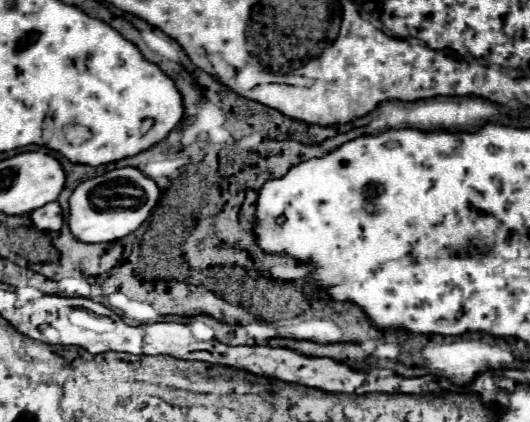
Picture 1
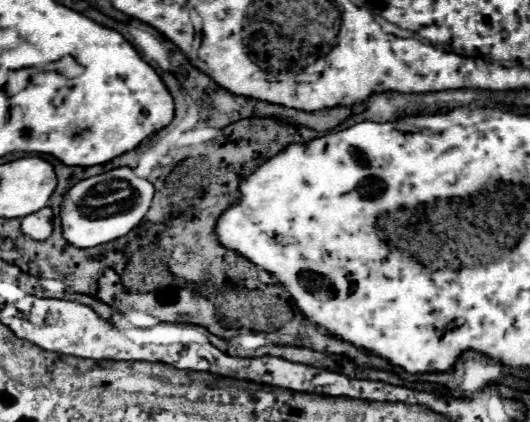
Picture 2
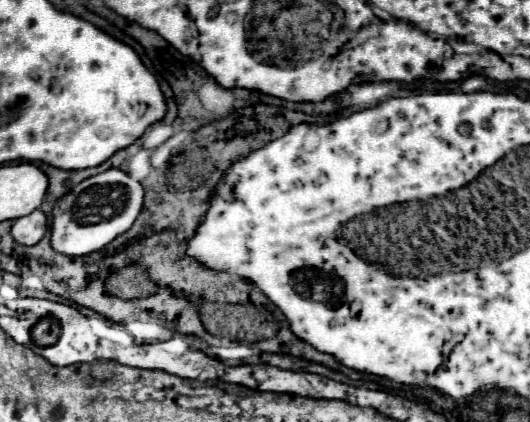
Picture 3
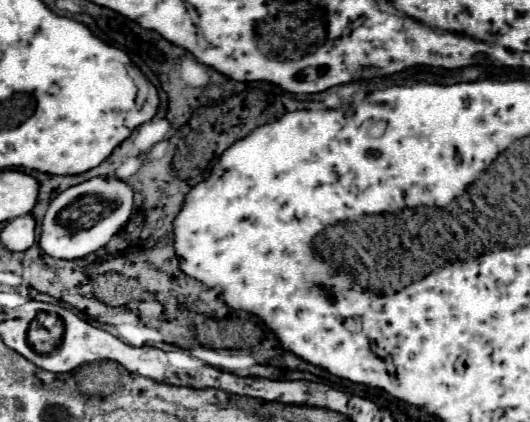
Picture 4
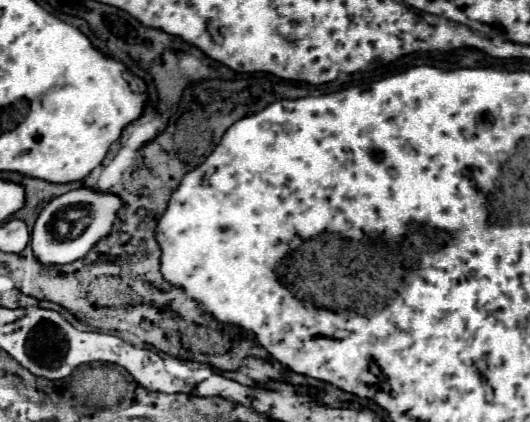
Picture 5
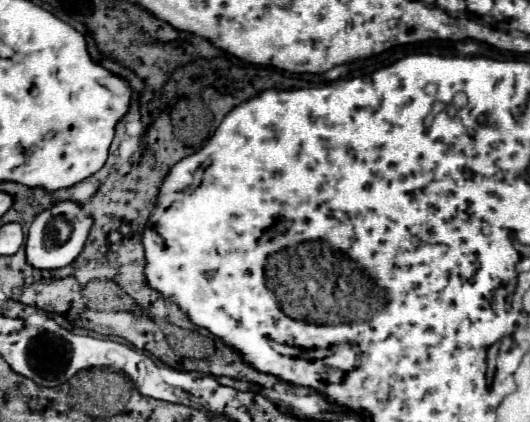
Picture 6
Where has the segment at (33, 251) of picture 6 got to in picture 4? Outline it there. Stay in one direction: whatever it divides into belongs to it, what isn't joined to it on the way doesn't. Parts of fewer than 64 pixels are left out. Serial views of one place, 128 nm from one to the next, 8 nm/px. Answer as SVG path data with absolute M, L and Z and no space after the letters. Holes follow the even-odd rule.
M92 178L82 184L70 186L60 192L48 206L40 246L46 254L62 260L84 258L98 248L106 246L114 234L118 234L134 212L134 190L130 184L118 178Z

